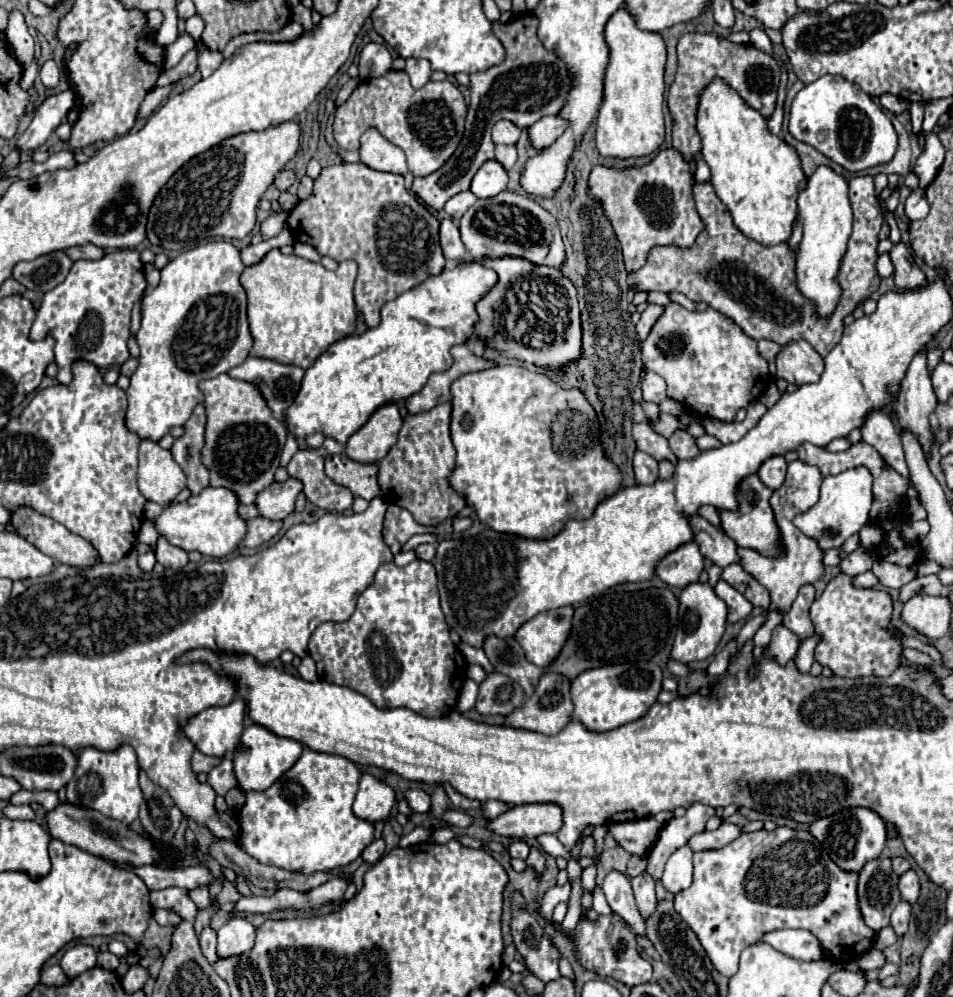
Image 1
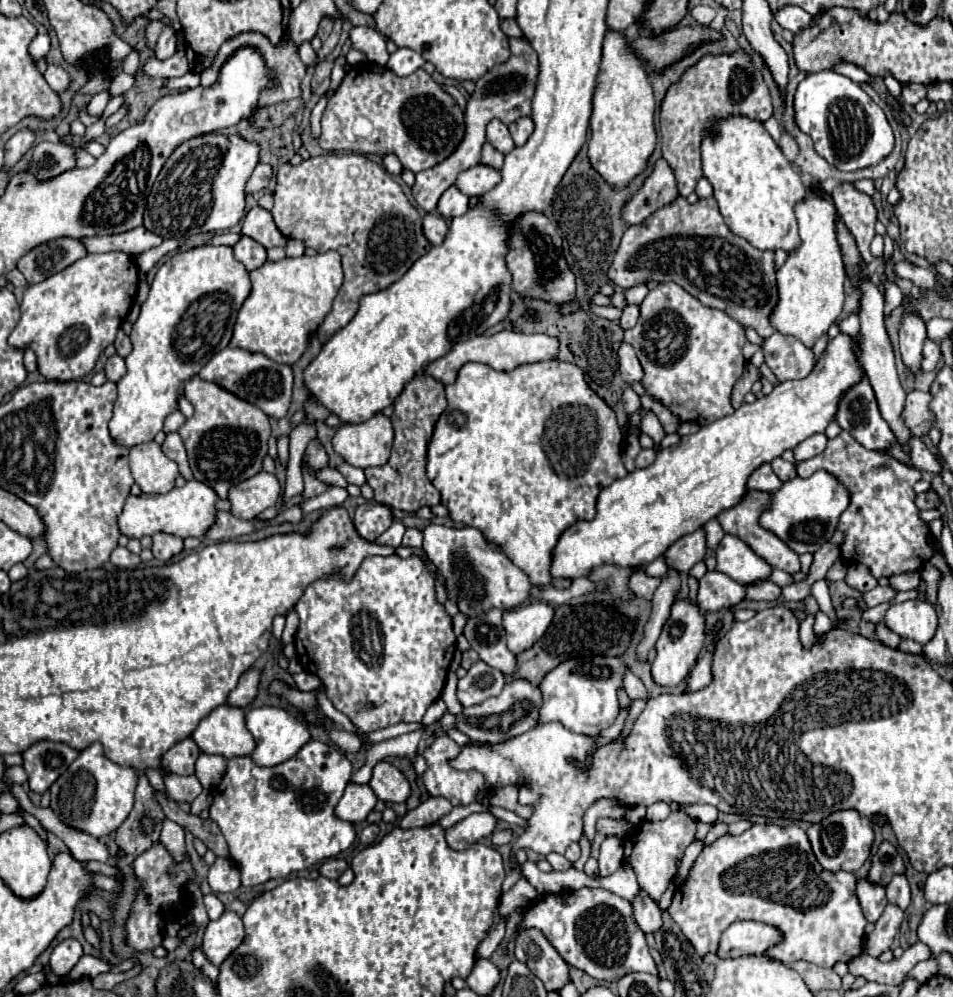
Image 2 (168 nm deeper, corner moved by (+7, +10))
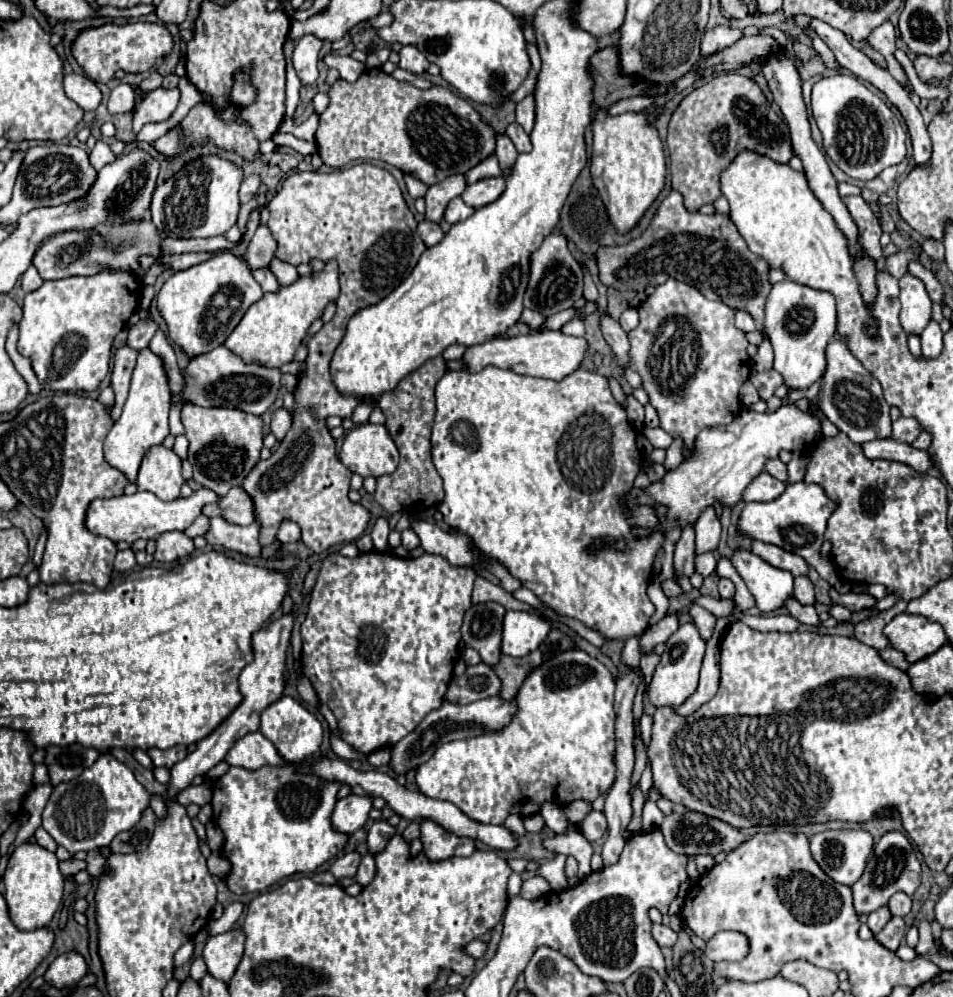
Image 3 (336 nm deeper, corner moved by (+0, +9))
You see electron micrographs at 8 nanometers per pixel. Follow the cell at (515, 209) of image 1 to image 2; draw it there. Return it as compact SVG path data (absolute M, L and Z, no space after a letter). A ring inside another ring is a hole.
M528 212L514 222L506 262L508 270L514 276L514 292L518 298L544 300L550 304L564 304L574 298L576 278L564 260L558 226L554 226L554 222L548 220L544 214Z

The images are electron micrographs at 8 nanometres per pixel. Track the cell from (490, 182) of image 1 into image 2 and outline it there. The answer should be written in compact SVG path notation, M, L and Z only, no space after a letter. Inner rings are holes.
M478 164L470 170L464 170L462 174L458 174L456 178L456 188L466 194L466 196L482 196L486 194L488 190L492 190L496 184L500 182L500 172L490 168L490 166L484 166L484 164Z

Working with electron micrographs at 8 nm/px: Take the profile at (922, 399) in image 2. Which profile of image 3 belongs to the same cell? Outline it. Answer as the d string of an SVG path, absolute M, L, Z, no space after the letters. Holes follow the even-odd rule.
M899 417L893 423L893 435L891 435L891 439L913 443L919 437L919 433L921 433L921 425L919 425L917 419L913 419L913 417Z

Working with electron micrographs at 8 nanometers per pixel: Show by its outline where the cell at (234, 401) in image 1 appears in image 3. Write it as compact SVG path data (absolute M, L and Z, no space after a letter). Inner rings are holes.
M187 401L181 411L181 423L185 427L185 437L189 439L189 463L193 465L193 479L199 485L215 491L219 497L225 497L231 487L241 485L261 459L259 451L263 447L265 433L263 421L257 415L227 407L199 407Z

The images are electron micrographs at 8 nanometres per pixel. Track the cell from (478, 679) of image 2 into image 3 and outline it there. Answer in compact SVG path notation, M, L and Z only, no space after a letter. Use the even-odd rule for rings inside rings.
M479 663L467 667L463 677L453 679L449 683L449 691L445 699L453 699L453 703L473 703L485 697L493 697L501 691L501 679L497 677L495 669L487 663Z

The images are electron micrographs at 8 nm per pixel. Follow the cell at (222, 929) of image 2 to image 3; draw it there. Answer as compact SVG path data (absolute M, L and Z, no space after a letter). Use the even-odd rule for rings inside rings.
M231 929L221 935L213 935L207 939L203 949L203 959L207 963L207 971L221 979L229 981L241 961L245 949L245 933L243 929Z

